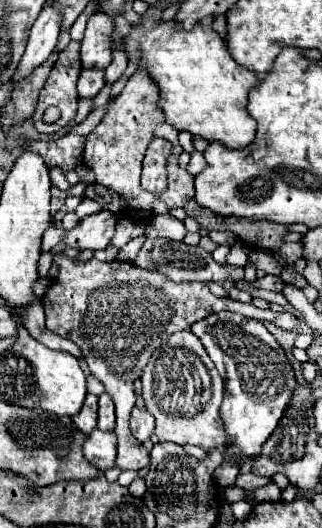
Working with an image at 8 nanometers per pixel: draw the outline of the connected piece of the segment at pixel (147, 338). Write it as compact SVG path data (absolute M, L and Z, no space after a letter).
M63 252L55 254L53 262L59 266L59 274L41 298L45 322L51 332L73 340L81 348L91 374L113 398L117 408L115 434L119 440L115 466L121 470L141 470L149 466L149 452L129 430L129 414L135 406L133 382L141 376L151 352L165 344L173 332L191 328L191 324L223 310L259 322L271 322L283 330L295 330L299 326L299 320L293 314L259 310L253 304L217 298L205 284L175 284L173 280L167 280L167 276L161 276L161 272L143 270L131 262L99 262L97 258L77 262Z

